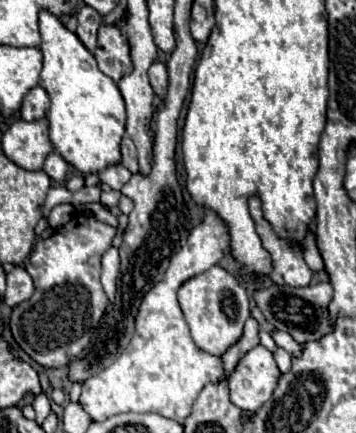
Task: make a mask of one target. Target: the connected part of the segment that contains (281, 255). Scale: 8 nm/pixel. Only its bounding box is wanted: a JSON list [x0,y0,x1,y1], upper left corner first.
[250,198,312,288]

